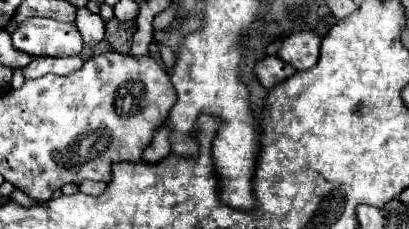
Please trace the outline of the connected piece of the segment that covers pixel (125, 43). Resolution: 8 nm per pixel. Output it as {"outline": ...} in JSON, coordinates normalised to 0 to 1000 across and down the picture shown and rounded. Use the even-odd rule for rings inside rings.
{"outline":[[[269,79],[269,87],[259,87],[259,157],[254,166],[274,192],[274,210],[284,227],[313,236],[328,140],[333,140],[328,105],[318,105],[318,96],[298,105],[289,79]]]}

